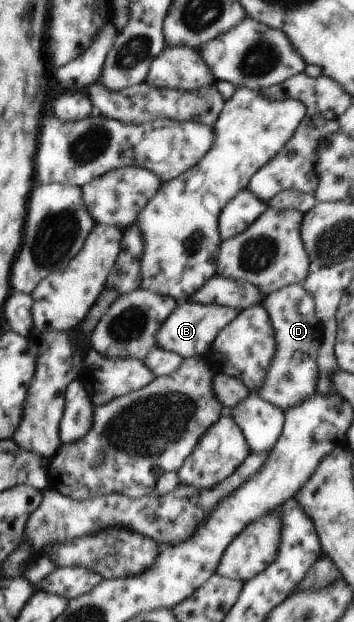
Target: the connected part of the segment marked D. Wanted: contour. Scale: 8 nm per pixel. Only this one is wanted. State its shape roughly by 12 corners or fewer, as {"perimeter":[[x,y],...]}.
{"perimeter":[[302,284],[262,306],[277,351],[259,394],[289,409],[315,393],[315,351],[324,340]]}

